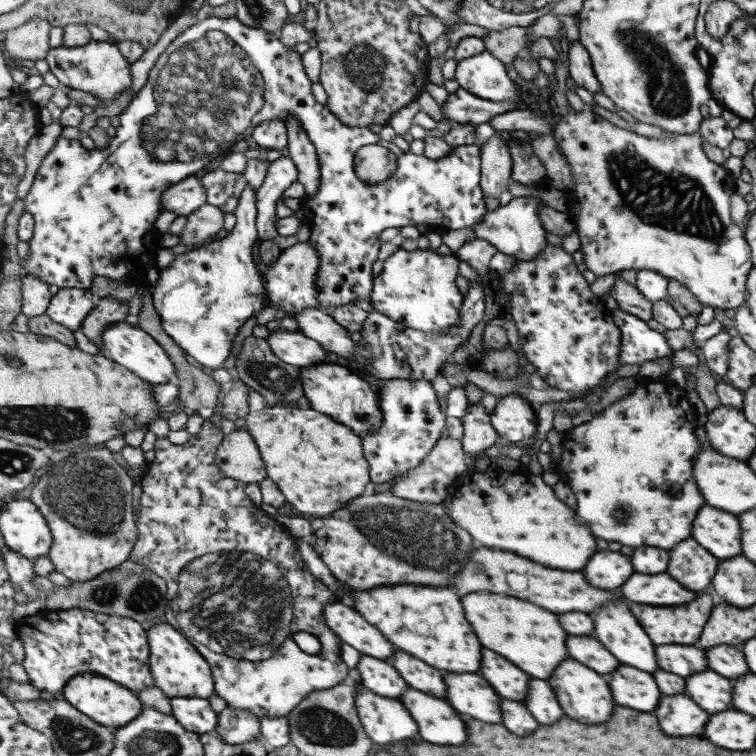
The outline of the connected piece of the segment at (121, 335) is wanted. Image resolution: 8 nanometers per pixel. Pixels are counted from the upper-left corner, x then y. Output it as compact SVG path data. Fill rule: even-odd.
M118 322L104 332L106 355L125 368L132 370L137 376L151 382L153 385L171 383L176 379L176 366L167 350L147 331L137 324Z

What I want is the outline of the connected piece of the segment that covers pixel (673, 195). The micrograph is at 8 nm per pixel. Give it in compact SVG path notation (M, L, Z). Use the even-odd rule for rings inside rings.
M588 109L580 112L570 111L562 114L562 119L557 124L554 140L558 143L564 158L568 161L572 170L572 178L576 183L576 196L579 203L580 220L578 225L578 236L581 242L581 251L583 252L584 265L592 271L597 277L605 274L616 275L621 270L632 268L635 271L652 270L668 279L676 280L697 299L701 304L712 306L715 309L736 309L744 304L746 297L745 281L748 277L749 269L752 267L750 261L750 250L747 241L744 239L743 225L733 224L730 219L730 197L735 191L734 177L721 165L711 162L703 150L702 137L698 132L691 134L675 134L665 132L661 138L647 138L639 136L633 132L627 132L625 128L615 126L613 122L605 120L603 116L595 114Z

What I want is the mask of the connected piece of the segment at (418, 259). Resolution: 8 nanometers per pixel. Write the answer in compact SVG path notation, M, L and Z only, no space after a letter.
M429 248L397 249L384 261L383 269L374 281L370 298L374 310L415 330L441 338L451 337L453 326L460 321L460 308L465 300L455 284L459 276L459 261L455 254L441 255Z

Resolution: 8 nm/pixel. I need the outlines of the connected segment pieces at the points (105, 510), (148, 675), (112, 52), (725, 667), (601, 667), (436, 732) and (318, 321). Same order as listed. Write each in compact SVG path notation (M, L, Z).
M83 445L74 450L67 459L53 463L47 474L41 476L30 490L29 499L40 507L41 514L48 519L53 530L53 548L48 558L71 582L89 582L99 574L119 568L132 558L139 530L133 510L133 485L131 473L115 460L109 448L105 446Z
M81 607L70 610L43 610L33 616L20 618L16 623L16 638L24 647L23 666L29 676L30 683L39 690L45 690L52 695L63 694L69 682L79 674L95 674L112 679L139 693L143 689L156 686L156 676L153 675L151 661L152 649L148 630L141 626L137 619L93 612Z
M93 40L80 47L55 46L47 55L47 62L60 85L95 95L101 101L100 106L113 102L133 84L132 64L120 52L117 43Z
M717 645L704 649L704 657L707 660L707 669L727 679L739 676L747 676L749 669L745 665L745 659L738 646Z
M568 636L568 653L571 659L578 660L589 666L589 669L608 676L613 674L619 666L623 666L612 652L595 636Z
M409 687L400 698L419 723L421 738L435 744L459 746L467 740L460 711L446 699Z
M318 308L305 309L296 319L300 333L320 342L323 348L337 354L339 358L352 359L355 342L351 338L351 332L341 326L332 314Z

